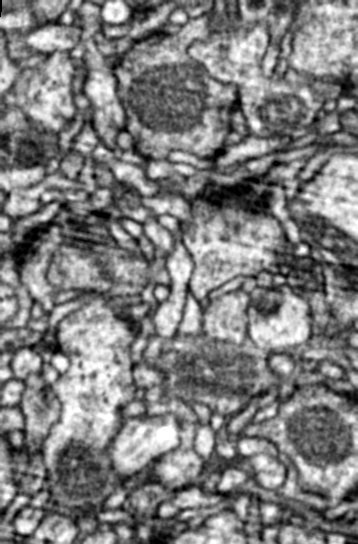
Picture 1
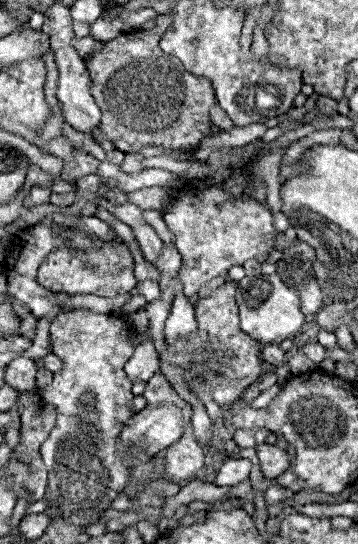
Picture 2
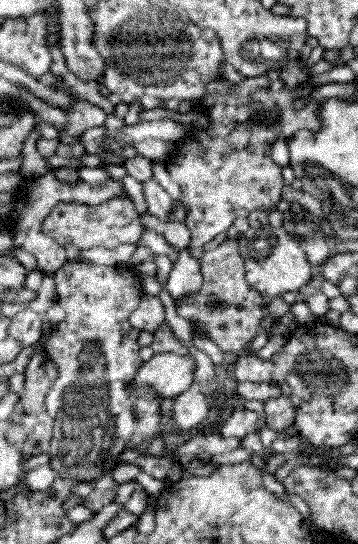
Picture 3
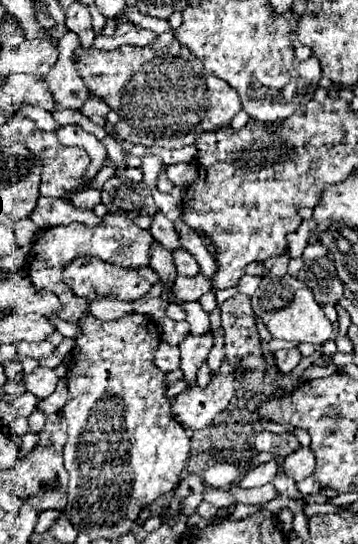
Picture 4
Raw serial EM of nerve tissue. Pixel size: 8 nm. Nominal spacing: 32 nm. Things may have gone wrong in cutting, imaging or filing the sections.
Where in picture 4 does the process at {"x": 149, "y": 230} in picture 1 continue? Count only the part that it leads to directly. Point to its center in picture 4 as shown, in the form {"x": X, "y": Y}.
{"x": 185, "y": 261}

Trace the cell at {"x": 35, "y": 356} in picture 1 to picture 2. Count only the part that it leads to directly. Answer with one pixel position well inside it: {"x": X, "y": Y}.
{"x": 21, "y": 374}

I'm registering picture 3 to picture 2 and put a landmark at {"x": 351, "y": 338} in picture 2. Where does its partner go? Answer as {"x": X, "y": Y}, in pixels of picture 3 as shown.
{"x": 356, "y": 290}

